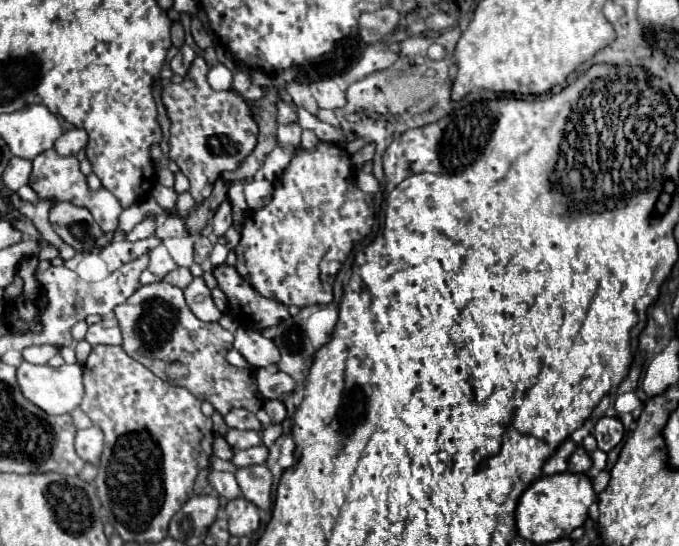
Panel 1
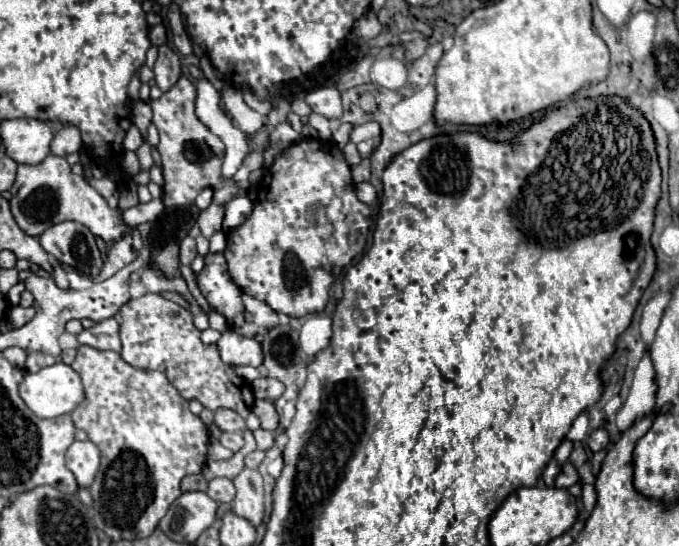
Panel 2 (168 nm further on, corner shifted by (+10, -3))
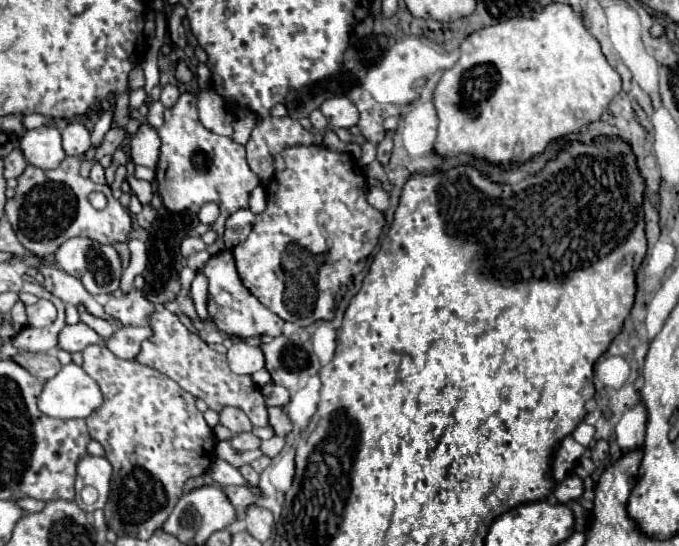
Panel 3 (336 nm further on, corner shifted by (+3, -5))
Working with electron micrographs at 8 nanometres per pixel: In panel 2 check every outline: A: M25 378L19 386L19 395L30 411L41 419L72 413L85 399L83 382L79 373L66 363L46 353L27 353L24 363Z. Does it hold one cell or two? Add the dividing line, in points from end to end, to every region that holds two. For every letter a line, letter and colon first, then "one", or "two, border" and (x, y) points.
A: two, border (58, 360), (50, 365), (43, 366), (35, 372), (26, 372)

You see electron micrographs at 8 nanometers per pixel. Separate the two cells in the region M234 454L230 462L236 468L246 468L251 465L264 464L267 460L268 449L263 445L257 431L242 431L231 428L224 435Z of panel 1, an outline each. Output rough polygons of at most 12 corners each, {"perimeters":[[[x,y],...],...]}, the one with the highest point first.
{"perimeters":[[[231,428],[224,435],[233,450],[262,443],[257,431]],[[268,449],[234,450],[230,462],[236,468],[264,464]]]}

